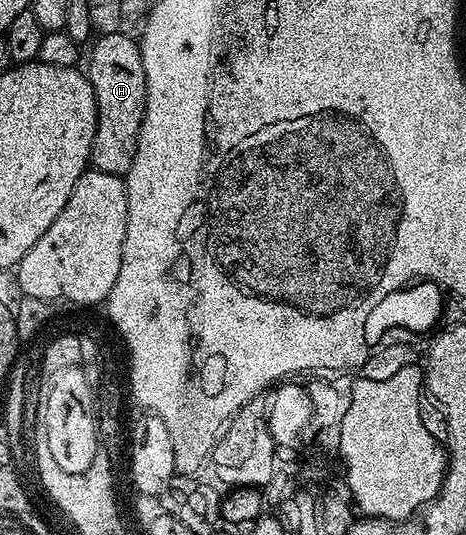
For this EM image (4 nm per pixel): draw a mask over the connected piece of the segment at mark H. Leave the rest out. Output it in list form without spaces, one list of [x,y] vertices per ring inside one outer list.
[[[123,30],[115,31],[109,35],[99,36],[91,44],[92,52],[87,52],[86,74],[90,85],[94,89],[96,98],[96,132],[92,142],[91,166],[102,173],[111,175],[127,176],[130,165],[134,165],[134,153],[138,145],[138,133],[142,129],[142,121],[146,113],[146,69],[142,65],[142,53],[140,44],[135,38],[124,35]]]

